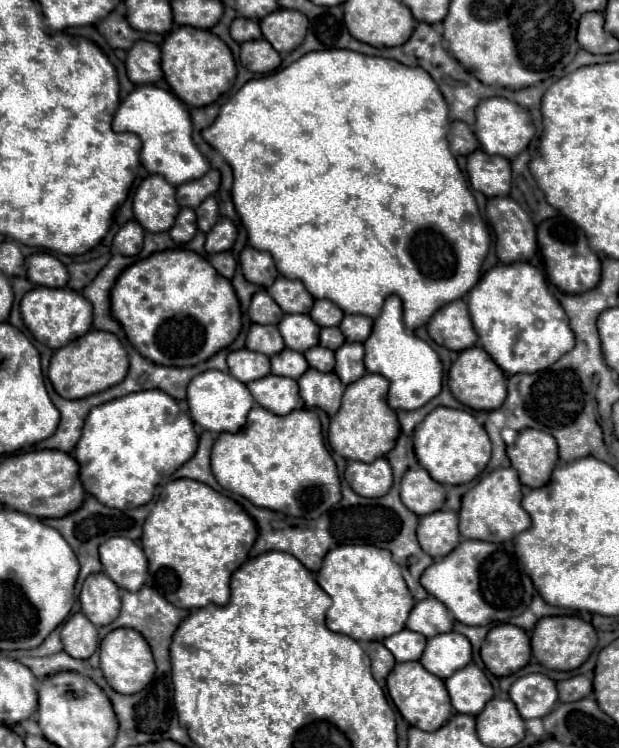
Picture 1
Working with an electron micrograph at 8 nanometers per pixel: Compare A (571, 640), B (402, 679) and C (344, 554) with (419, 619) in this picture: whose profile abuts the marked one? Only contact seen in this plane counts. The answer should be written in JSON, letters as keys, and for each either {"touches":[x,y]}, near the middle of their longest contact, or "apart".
{"A":"apart","B":"apart","C":{"touches":[408,614]}}

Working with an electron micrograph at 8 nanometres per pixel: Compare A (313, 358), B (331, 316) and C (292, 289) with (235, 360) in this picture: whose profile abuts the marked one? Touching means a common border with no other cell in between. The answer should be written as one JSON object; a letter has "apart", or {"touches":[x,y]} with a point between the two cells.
{"A":"apart","B":"apart","C":"apart"}

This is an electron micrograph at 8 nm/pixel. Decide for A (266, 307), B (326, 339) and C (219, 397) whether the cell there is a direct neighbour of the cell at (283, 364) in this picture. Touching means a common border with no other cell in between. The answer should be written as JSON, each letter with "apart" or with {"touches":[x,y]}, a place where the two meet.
{"A":"apart","B":"apart","C":"apart"}

